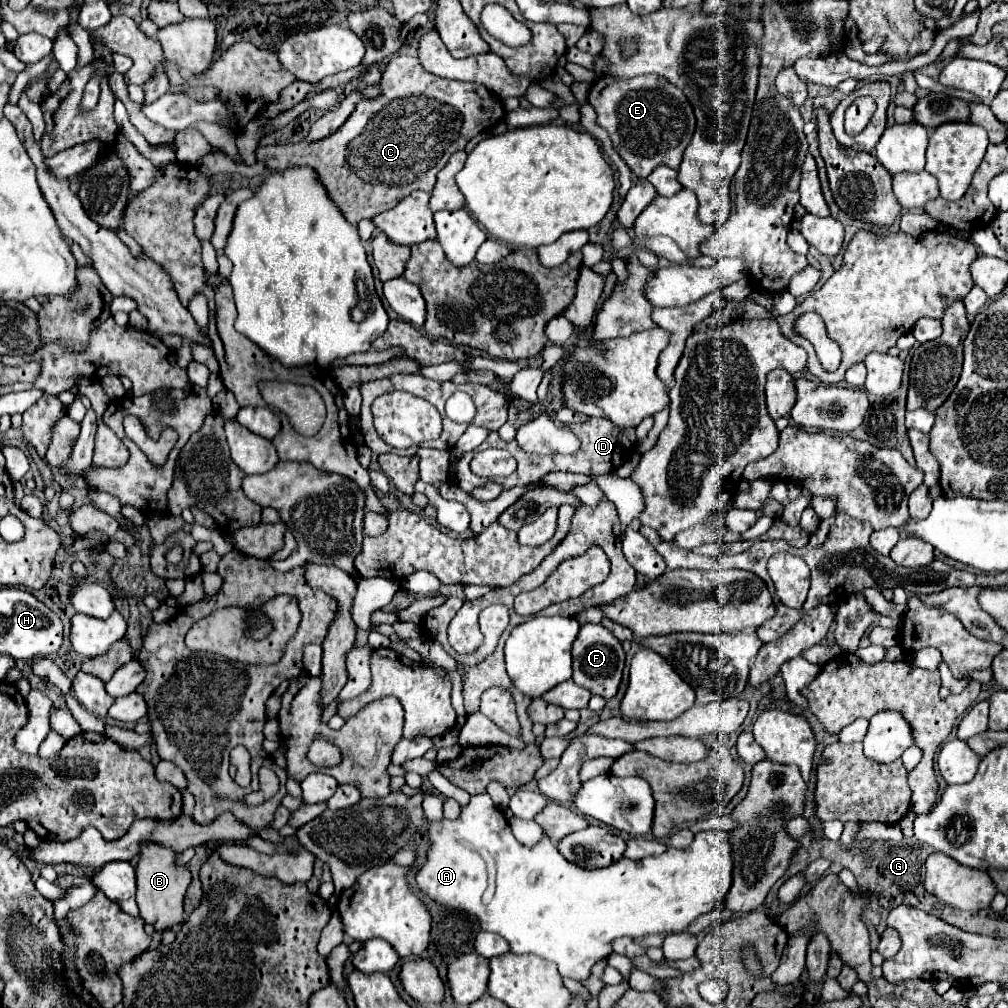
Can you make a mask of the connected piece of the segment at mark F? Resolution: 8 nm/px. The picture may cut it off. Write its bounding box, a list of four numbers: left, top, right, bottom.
[571,623,625,699]

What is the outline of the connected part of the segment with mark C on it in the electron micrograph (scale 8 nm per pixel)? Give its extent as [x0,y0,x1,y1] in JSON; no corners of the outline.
[257,55,503,225]

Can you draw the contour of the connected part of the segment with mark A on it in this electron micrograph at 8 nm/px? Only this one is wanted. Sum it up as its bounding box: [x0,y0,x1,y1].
[417,795,733,981]

